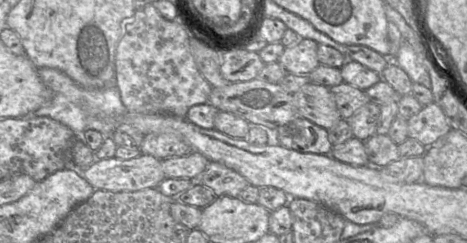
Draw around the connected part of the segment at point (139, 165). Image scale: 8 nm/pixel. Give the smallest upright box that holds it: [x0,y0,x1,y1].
[80,154,166,192]

